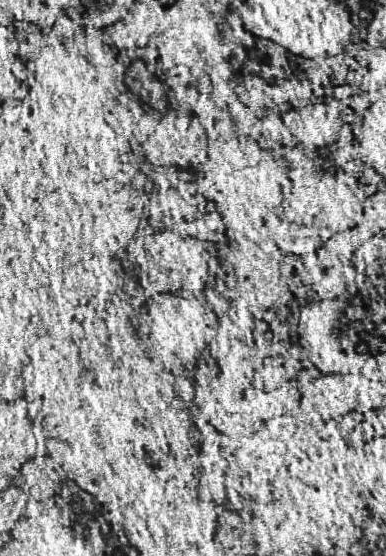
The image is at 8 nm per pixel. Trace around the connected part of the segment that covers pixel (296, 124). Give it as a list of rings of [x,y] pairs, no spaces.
[[[327,103],[307,105],[303,109],[289,109],[281,113],[283,121],[293,129],[299,145],[305,151],[331,145],[339,135],[339,109]]]

